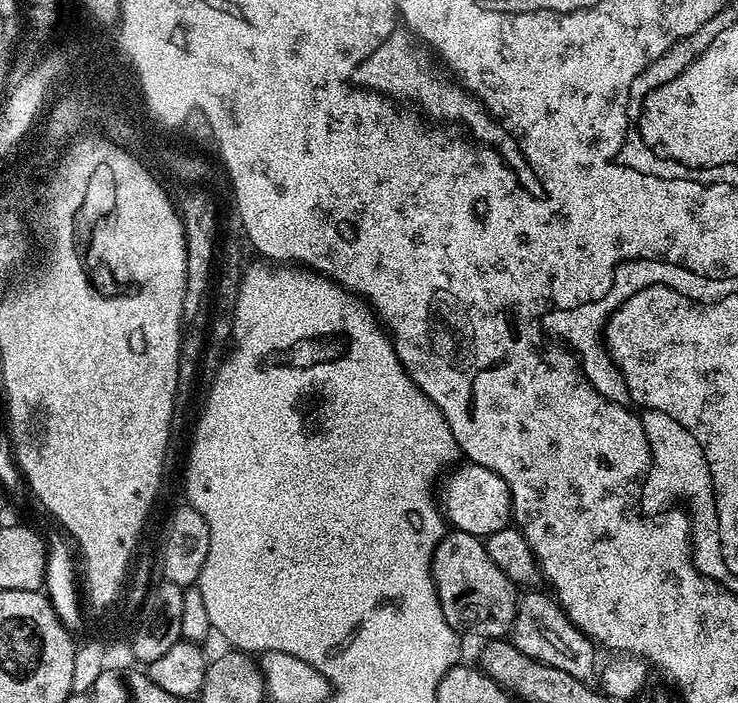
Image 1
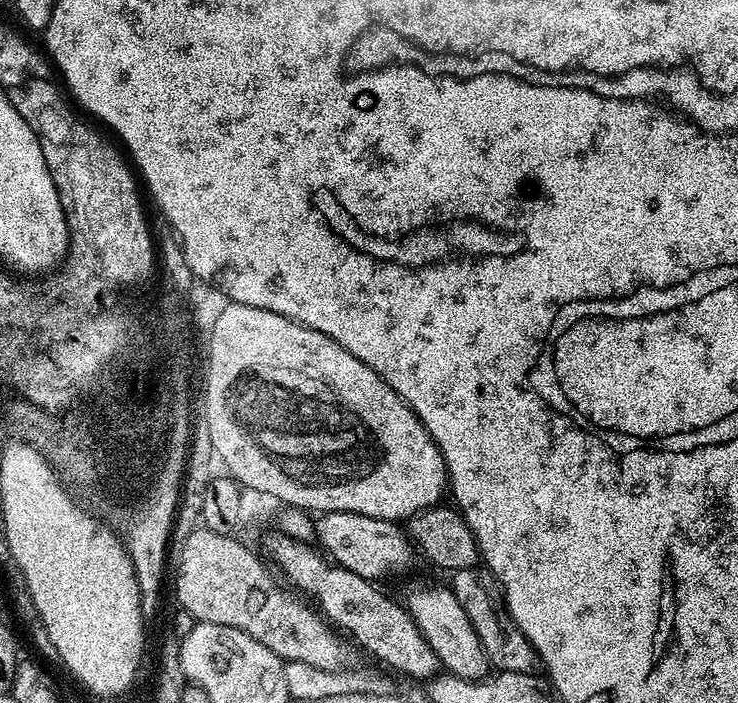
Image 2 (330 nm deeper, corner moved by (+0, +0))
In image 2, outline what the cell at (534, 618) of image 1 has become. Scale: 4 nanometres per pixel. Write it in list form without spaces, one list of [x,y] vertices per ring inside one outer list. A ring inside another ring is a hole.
[[[483,566],[467,568],[451,573],[450,579],[452,579],[450,581],[452,592],[458,598],[462,610],[466,610],[466,618],[470,618],[470,626],[474,626],[474,634],[478,634],[478,638],[482,642],[489,665],[500,672],[513,672],[527,676],[539,673],[542,668],[540,655],[536,653],[534,646],[526,638],[526,634],[522,634],[522,630],[518,630],[518,626],[510,618],[508,609],[504,606],[504,593],[501,592],[500,583],[494,578],[491,570]]]

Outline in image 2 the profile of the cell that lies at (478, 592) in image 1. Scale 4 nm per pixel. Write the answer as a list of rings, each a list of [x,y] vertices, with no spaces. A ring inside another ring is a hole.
[[[326,512],[315,521],[314,536],[317,541],[320,539],[319,547],[339,567],[358,574],[363,580],[380,582],[383,576],[392,576],[412,564],[413,541],[399,523],[390,520],[366,518],[349,512]]]

